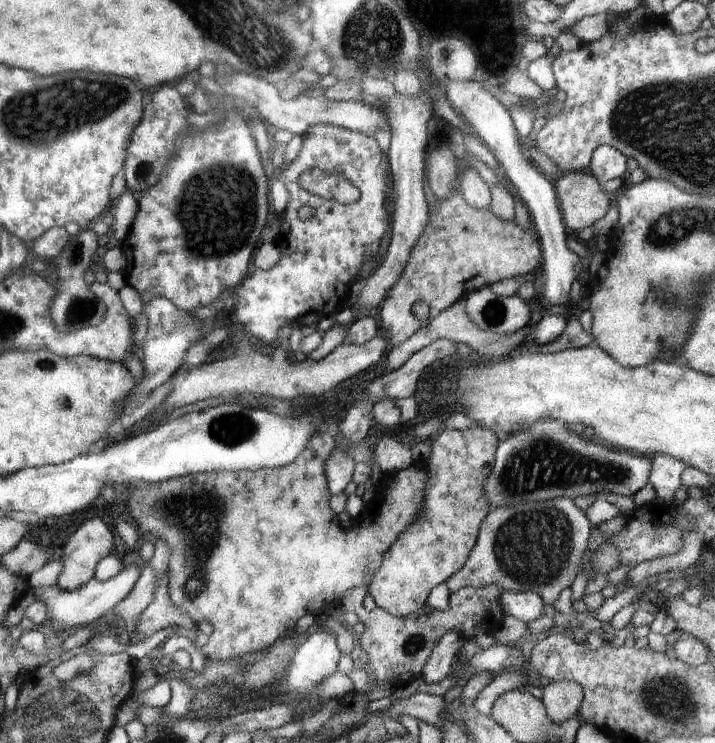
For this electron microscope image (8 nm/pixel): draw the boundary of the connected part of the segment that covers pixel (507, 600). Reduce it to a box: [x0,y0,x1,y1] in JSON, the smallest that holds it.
[500,592,544,622]

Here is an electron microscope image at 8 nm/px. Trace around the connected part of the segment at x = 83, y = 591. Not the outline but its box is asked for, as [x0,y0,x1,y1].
[31,562,142,634]

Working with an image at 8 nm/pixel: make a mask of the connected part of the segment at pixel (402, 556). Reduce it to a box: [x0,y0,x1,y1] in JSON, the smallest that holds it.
[365,428,497,617]

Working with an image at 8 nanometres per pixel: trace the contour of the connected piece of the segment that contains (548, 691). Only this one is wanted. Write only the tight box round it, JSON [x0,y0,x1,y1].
[541,681,583,724]

